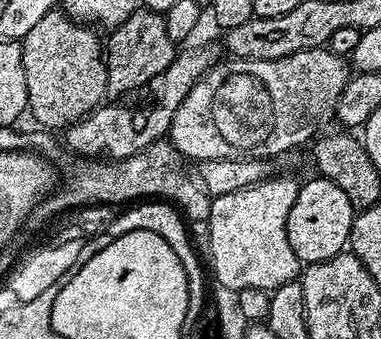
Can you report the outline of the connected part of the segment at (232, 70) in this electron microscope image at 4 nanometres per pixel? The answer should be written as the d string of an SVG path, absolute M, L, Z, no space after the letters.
M327 47L299 50L298 53L274 59L234 57L224 63L217 62L195 83L175 111L168 134L169 142L174 144L181 156L198 163L250 157L275 158L313 140L322 129L320 127L333 118L338 97L349 78L349 62Z

